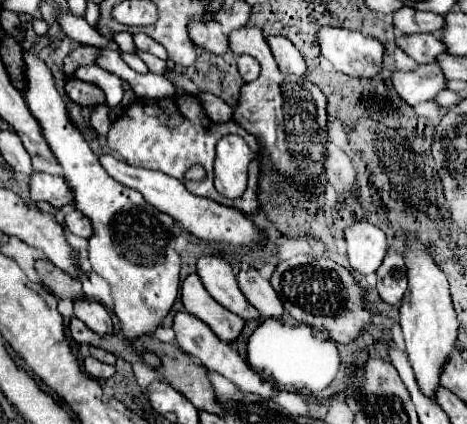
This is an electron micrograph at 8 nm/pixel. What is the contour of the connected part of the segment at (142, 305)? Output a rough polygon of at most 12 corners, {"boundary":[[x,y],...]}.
{"boundary":[[23,50],[23,98],[93,226],[125,336],[179,292],[169,214],[113,180]]}

